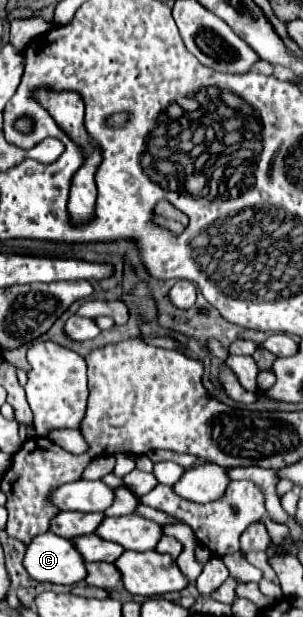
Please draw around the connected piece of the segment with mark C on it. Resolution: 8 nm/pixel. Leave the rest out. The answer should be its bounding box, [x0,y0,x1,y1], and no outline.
[24,532,84,584]

